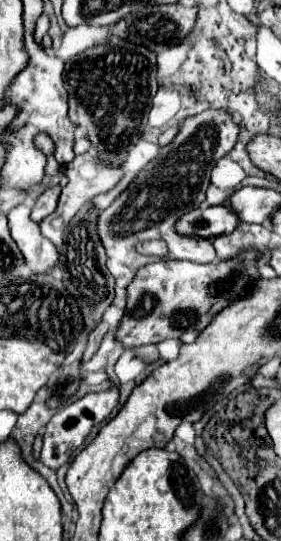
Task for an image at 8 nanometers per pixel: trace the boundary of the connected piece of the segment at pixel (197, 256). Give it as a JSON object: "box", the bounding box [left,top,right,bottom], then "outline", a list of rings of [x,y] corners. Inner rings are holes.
{"box":[98,110,238,306],"outline":[[[206,110],[186,118],[174,140],[166,144],[158,156],[138,172],[134,182],[98,216],[98,236],[108,256],[108,270],[116,280],[116,306],[126,306],[126,286],[134,280],[138,268],[156,262],[154,256],[136,252],[136,244],[142,240],[162,238],[170,250],[166,256],[168,260],[190,260],[198,264],[214,262],[216,252],[212,242],[178,234],[176,222],[206,200],[210,172],[214,164],[234,148],[236,138],[238,124],[224,110]]]}

